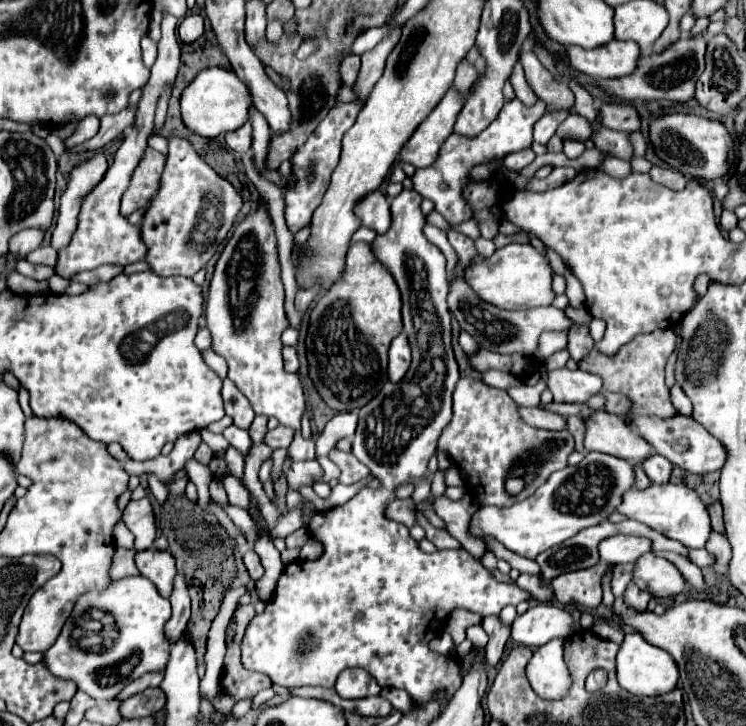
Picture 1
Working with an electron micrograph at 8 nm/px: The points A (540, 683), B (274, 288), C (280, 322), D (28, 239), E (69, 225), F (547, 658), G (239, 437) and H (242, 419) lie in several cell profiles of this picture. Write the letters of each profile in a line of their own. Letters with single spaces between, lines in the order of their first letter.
A F
B C
D
E
G
H

